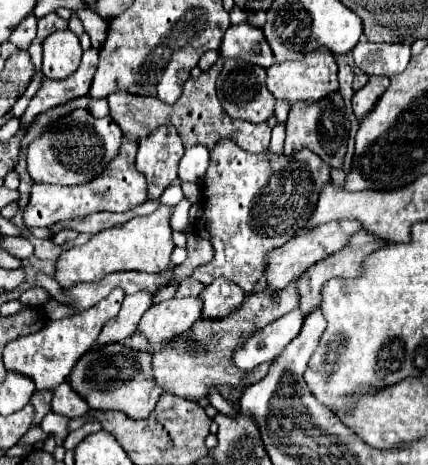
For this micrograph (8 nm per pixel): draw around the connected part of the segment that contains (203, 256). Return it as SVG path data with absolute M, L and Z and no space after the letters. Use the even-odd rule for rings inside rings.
M196 234L188 236L186 250L188 250L188 258L180 266L174 266L174 274L172 274L174 280L188 278L198 266L202 266L202 264L212 260L212 246L210 246L210 242L204 240L204 238L198 238Z

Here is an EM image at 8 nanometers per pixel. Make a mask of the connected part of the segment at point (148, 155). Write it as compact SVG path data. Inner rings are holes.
M160 126L150 136L140 140L136 168L146 176L150 200L160 198L164 188L174 182L182 154L184 146L174 126Z

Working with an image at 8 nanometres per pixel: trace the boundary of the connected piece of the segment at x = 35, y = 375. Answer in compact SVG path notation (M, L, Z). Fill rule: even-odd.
M114 290L96 306L80 314L72 318L64 318L64 320L52 320L40 332L34 332L34 334L28 334L24 338L10 342L4 348L6 370L30 378L36 384L36 390L54 390L54 386L60 386L62 382L66 382L66 378L70 376L70 370L74 368L74 362L78 362L78 358L82 358L82 354L90 350L102 326L120 312L122 300L124 300L122 290Z

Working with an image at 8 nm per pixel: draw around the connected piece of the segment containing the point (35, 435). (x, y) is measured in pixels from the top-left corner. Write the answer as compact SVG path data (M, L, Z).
M31 427L28 432L22 436L18 441L18 444L30 444L33 445L38 441L45 441L48 438L46 434L40 427Z

